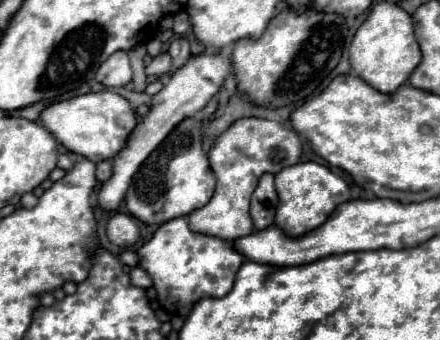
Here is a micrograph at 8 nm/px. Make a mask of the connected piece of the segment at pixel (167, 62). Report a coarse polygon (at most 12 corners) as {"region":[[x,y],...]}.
{"region":[[162,52],[146,66],[146,74],[160,78],[170,72],[172,58]]}

